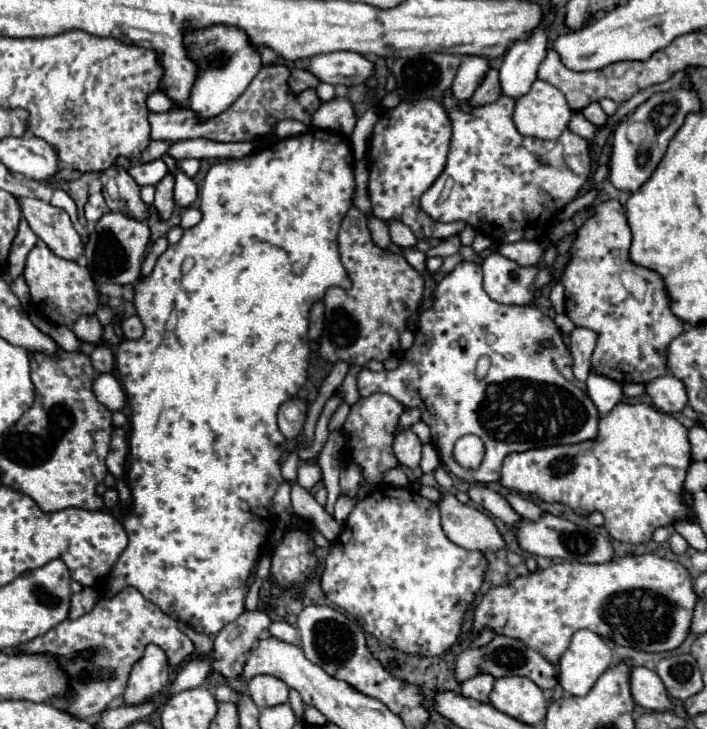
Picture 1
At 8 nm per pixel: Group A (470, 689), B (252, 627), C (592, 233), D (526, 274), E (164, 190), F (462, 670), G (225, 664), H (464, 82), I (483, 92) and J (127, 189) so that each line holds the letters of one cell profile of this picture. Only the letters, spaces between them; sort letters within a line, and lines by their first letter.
A
B G
C
D
E
F
H
I
J

